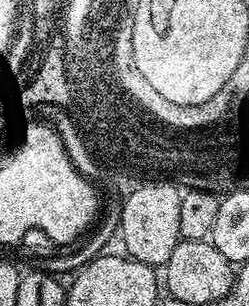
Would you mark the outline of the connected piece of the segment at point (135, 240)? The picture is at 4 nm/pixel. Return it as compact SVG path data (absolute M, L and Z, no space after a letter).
M148 187L140 193L124 198L120 214L118 213L118 238L124 241L123 253L135 262L141 262L150 267L165 266L170 260L170 252L182 241L178 228L178 204L181 189L169 190L161 187L159 190Z

